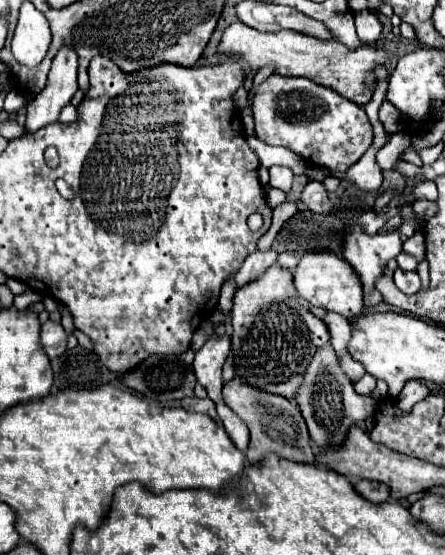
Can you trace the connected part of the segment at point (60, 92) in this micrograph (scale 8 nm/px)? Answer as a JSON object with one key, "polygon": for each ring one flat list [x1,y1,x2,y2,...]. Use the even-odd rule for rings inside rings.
{"polygon":[[62,47,52,61,44,91,32,101,32,105,26,105,28,133,36,133,48,123,58,121,60,111,70,103,70,99,78,91,76,69,78,69,76,53,72,49]]}

